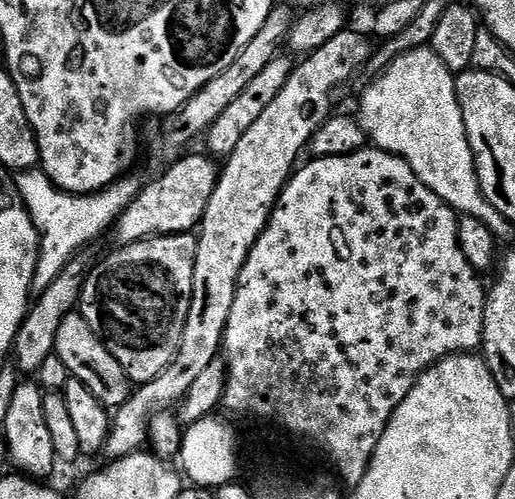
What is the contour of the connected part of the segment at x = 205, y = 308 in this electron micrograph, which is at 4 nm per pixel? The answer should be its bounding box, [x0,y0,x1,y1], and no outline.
[104,27,376,459]

